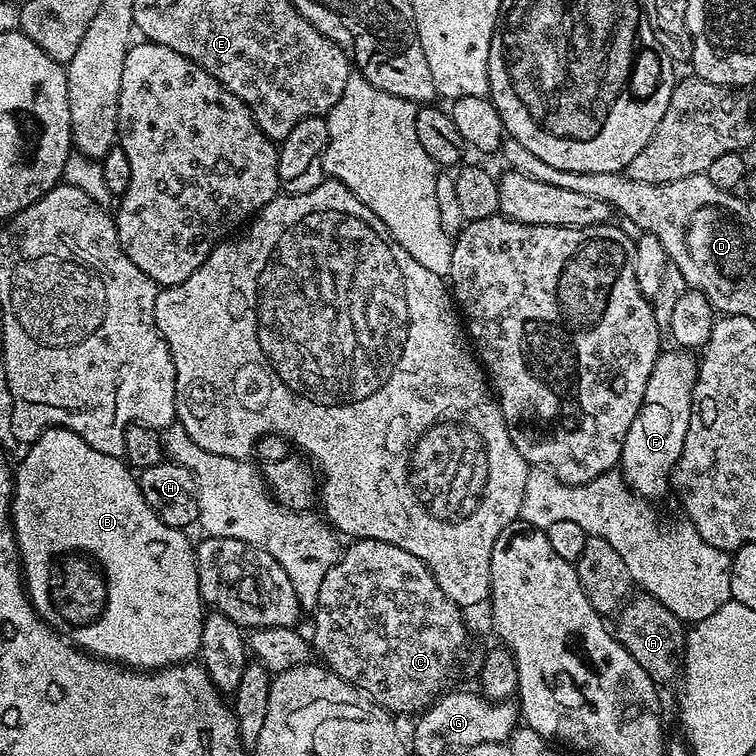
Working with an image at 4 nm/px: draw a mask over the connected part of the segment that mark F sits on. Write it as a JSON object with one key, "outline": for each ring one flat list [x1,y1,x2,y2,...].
{"outline":[[688,350,661,351,660,357,654,362,654,370,650,370,650,378,646,378,646,394,644,404,638,410,634,422,630,422,630,430,626,430,626,438,622,446,622,454,618,465,625,482,638,496,656,502,659,496,670,492,670,477,676,468,678,458,682,454,682,446,686,438,686,430,690,426,692,413,692,391,696,389,696,373,698,360]]}

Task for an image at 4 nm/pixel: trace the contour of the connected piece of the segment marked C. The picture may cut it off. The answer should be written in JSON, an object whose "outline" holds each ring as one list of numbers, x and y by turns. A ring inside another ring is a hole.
{"outline":[[356,538,349,544,352,545,341,551,340,560,322,578,310,643,331,672,360,689,380,707,393,714,419,713,441,695,444,679,455,666,456,655,464,648,468,636,464,629,465,613,442,594,442,586,438,586,432,571,414,554,381,540]]}

